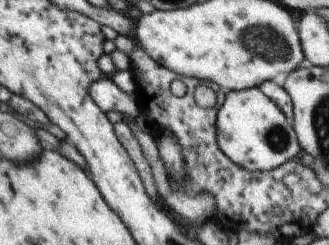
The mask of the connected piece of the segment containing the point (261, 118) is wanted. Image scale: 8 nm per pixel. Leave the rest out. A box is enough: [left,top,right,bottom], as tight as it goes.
[217,87,301,172]

